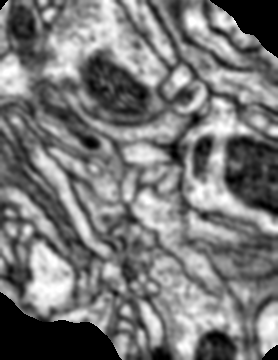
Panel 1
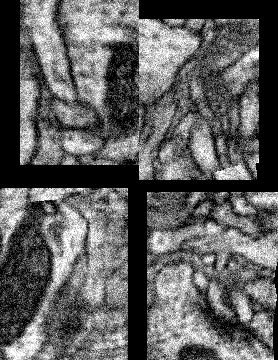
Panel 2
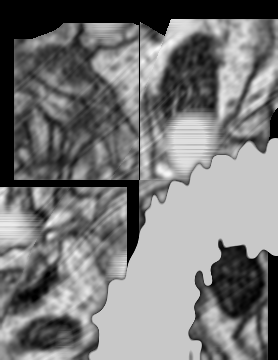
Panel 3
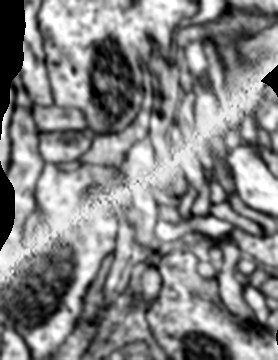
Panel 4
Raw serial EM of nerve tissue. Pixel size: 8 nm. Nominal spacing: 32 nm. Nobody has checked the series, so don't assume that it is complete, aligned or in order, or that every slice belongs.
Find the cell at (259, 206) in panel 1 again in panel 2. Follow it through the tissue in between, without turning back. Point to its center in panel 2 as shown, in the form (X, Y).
(41, 237)

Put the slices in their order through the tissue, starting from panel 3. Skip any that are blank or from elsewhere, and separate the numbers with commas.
3, 2, 4, 1

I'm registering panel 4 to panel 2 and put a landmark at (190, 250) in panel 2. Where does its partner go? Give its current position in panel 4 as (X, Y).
(193, 241)

